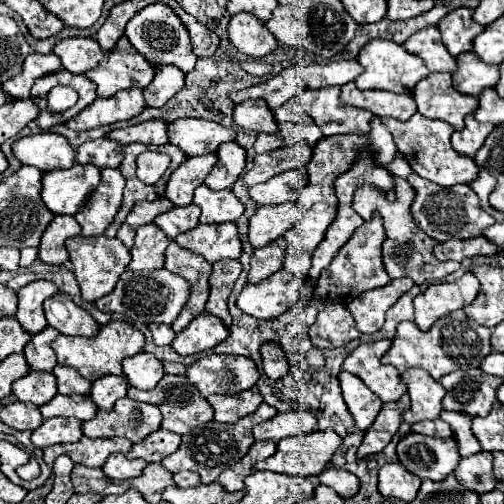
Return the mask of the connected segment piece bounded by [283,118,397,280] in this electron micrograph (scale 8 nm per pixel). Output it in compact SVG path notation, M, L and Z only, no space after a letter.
M379 118L373 120L371 124L371 132L365 134L365 136L357 136L357 134L345 134L345 136L327 136L327 138L321 138L315 146L313 146L313 156L311 156L311 162L307 164L307 170L309 170L309 184L303 188L297 204L299 208L303 210L303 220L297 222L293 228L289 228L283 236L287 240L287 248L285 248L285 262L283 262L283 268L297 274L301 280L305 280L309 276L309 268L311 268L311 256L313 256L313 250L317 248L317 244L323 240L325 236L325 230L329 228L329 224L335 220L337 216L337 196L335 196L335 190L333 190L333 182L339 174L347 172L361 146L371 146L377 150L377 162L381 166L387 166L395 152L397 152L397 146L393 142L393 136L387 132L387 128L379 122Z

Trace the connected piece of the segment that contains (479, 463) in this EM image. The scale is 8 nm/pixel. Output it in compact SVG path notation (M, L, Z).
M481 450L475 456L461 458L455 476L467 490L473 490L477 494L485 494L493 490L497 484L493 476L493 454Z

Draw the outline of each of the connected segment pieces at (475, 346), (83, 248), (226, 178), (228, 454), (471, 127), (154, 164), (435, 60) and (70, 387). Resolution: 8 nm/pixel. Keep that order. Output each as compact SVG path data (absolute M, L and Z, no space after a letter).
M463 310L451 312L439 318L429 330L419 330L415 322L399 322L397 334L393 338L391 348L383 356L383 364L395 366L399 372L407 368L423 368L435 380L441 380L445 374L461 370L461 368L479 368L481 360L491 352L491 330L469 320Z
M75 236L75 238L69 238L65 242L65 248L69 252L69 260L73 264L73 274L77 278L77 284L81 288L81 298L87 300L87 302L95 302L95 300L103 298L105 294L113 292L121 272L131 262L129 250L117 238L107 238L107 236L93 236L93 238Z
M227 142L221 144L217 156L219 160L209 172L209 176L205 178L205 184L211 190L225 190L235 184L235 180L241 176L245 168L245 148L241 148L235 142Z
M261 404L253 414L249 416L243 416L239 422L235 424L219 424L215 420L207 422L207 424L201 424L197 428L193 428L189 434L183 436L183 442L179 446L177 452L165 456L163 460L163 466L169 470L169 472L181 472L181 470L193 470L201 476L201 482L209 484L209 482L215 482L217 476L225 470L225 468L231 468L235 462L241 460L241 456L247 454L247 450L251 448L251 444L255 442L253 438L253 432L251 428L259 422L265 422L265 420L271 420L273 416L277 414L277 410L269 404Z
M467 116L465 118L465 128L453 132L453 136L451 136L453 148L459 154L465 154L465 156L473 158L475 152L481 148L481 144L485 142L485 138L489 136L491 130L493 130L493 124L481 124L473 116Z
M143 152L137 158L137 178L145 184L155 184L169 168L169 156L161 152Z
M437 26L423 28L421 32L415 32L405 40L405 50L409 54L419 56L429 72L455 72L455 58L447 52L447 48L441 42L441 34Z
M57 364L53 368L53 374L57 376L57 386L61 394L89 394L91 382L85 380L75 368Z

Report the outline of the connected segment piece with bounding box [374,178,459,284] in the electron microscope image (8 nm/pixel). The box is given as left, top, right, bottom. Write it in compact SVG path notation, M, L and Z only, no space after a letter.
M395 178L395 190L397 190L397 198L393 202L387 200L385 192L378 195L374 199L375 212L379 212L379 216L383 218L383 226L387 232L387 240L383 242L383 264L385 270L391 278L403 278L409 276L411 280L415 280L417 284L423 284L425 280L441 280L449 274L453 274L459 268L459 262L439 262L433 256L433 248L435 248L435 240L425 236L425 232L421 232L421 228L417 228L417 224L413 224L413 214L411 214L411 204L413 204L413 188L407 180L403 178Z

